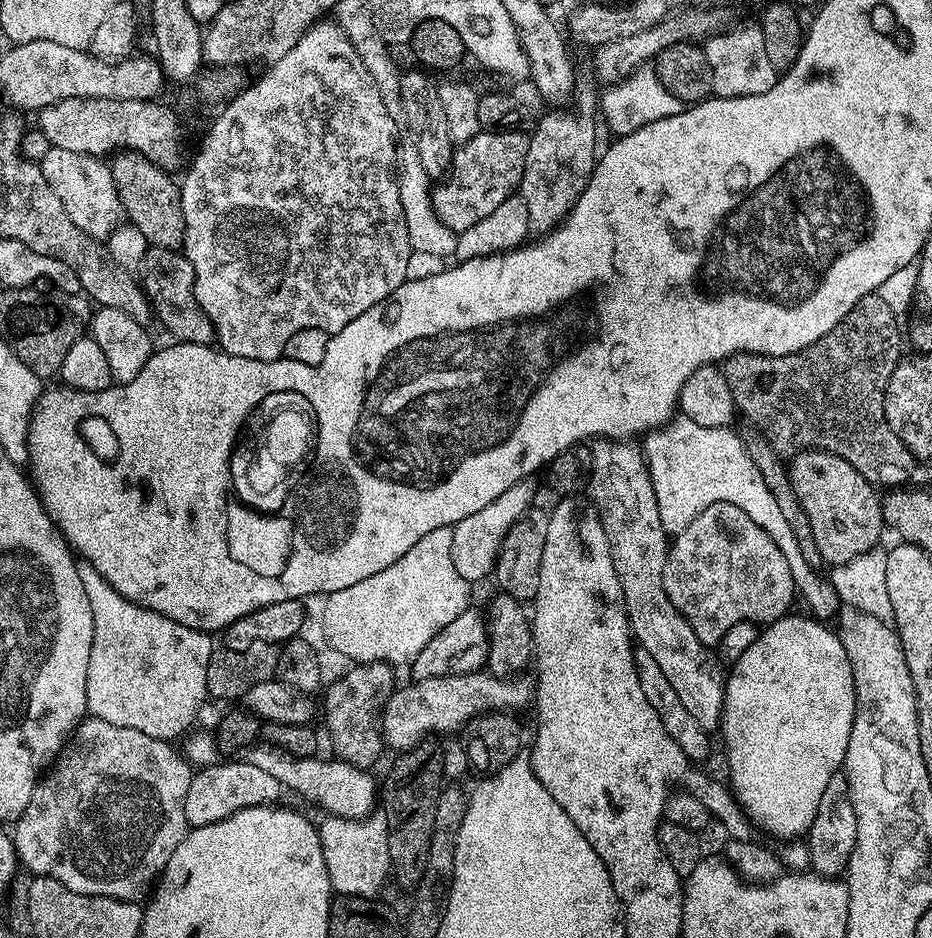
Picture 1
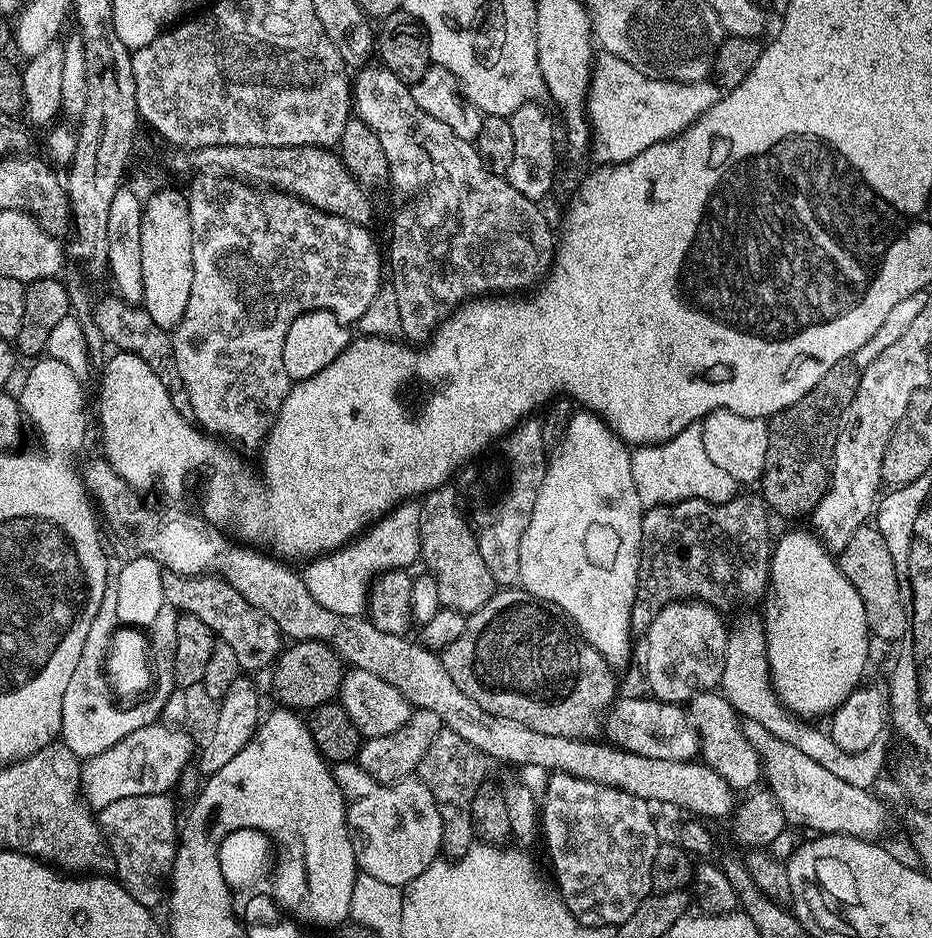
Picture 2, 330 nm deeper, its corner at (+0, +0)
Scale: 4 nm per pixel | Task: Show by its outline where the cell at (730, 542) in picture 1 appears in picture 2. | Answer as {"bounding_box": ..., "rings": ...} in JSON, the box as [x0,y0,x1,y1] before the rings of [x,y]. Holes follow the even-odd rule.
{"bounding_box":[643,598,729,705],"rings":[[[685,598],[667,604],[658,614],[654,614],[654,622],[650,622],[648,631],[643,633],[644,640],[644,680],[653,697],[665,704],[683,705],[700,692],[715,689],[722,678],[722,666],[726,662],[726,650],[729,648],[729,627],[720,621],[715,607],[702,600]]]}

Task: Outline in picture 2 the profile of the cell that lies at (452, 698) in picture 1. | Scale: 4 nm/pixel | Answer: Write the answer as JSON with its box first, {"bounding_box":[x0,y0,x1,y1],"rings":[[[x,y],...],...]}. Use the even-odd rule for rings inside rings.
{"bounding_box":[602,696,700,762],"rings":[[[624,696],[613,703],[608,709],[602,728],[607,739],[615,747],[625,748],[627,752],[642,754],[642,758],[658,758],[670,762],[696,760],[700,752],[700,733],[692,717],[679,704],[665,704],[655,698],[643,700],[640,696]]]}

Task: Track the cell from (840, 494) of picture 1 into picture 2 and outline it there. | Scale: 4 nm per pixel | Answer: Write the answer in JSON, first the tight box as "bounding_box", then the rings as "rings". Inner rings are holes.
{"bounding_box":[838,526,908,641],"rings":[[[865,526],[854,530],[854,538],[846,545],[846,550],[838,553],[838,563],[842,574],[858,590],[858,598],[862,598],[862,606],[866,610],[866,622],[869,633],[880,640],[903,641],[908,631],[908,610],[900,587],[898,574],[894,570],[894,560],[890,558],[890,550],[886,550],[886,540],[875,526]]]}

